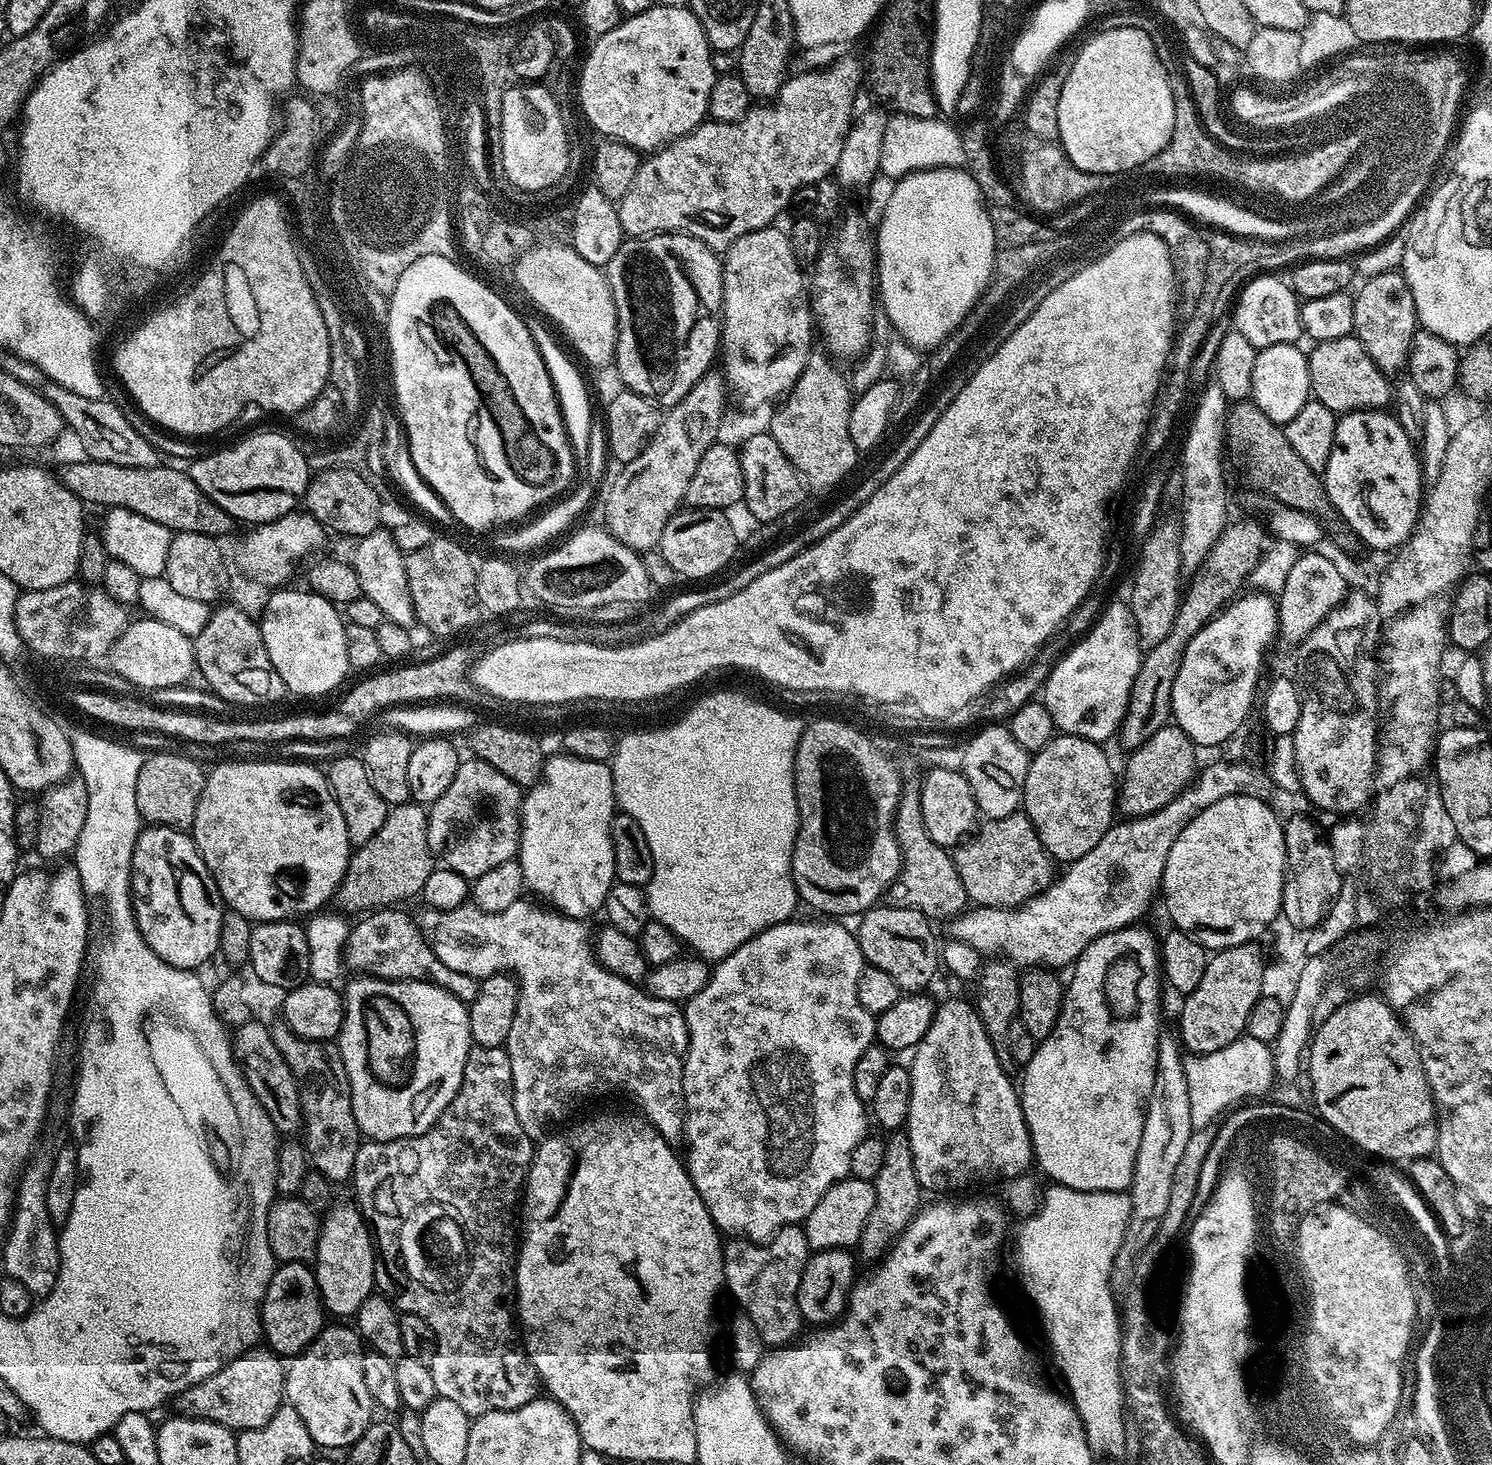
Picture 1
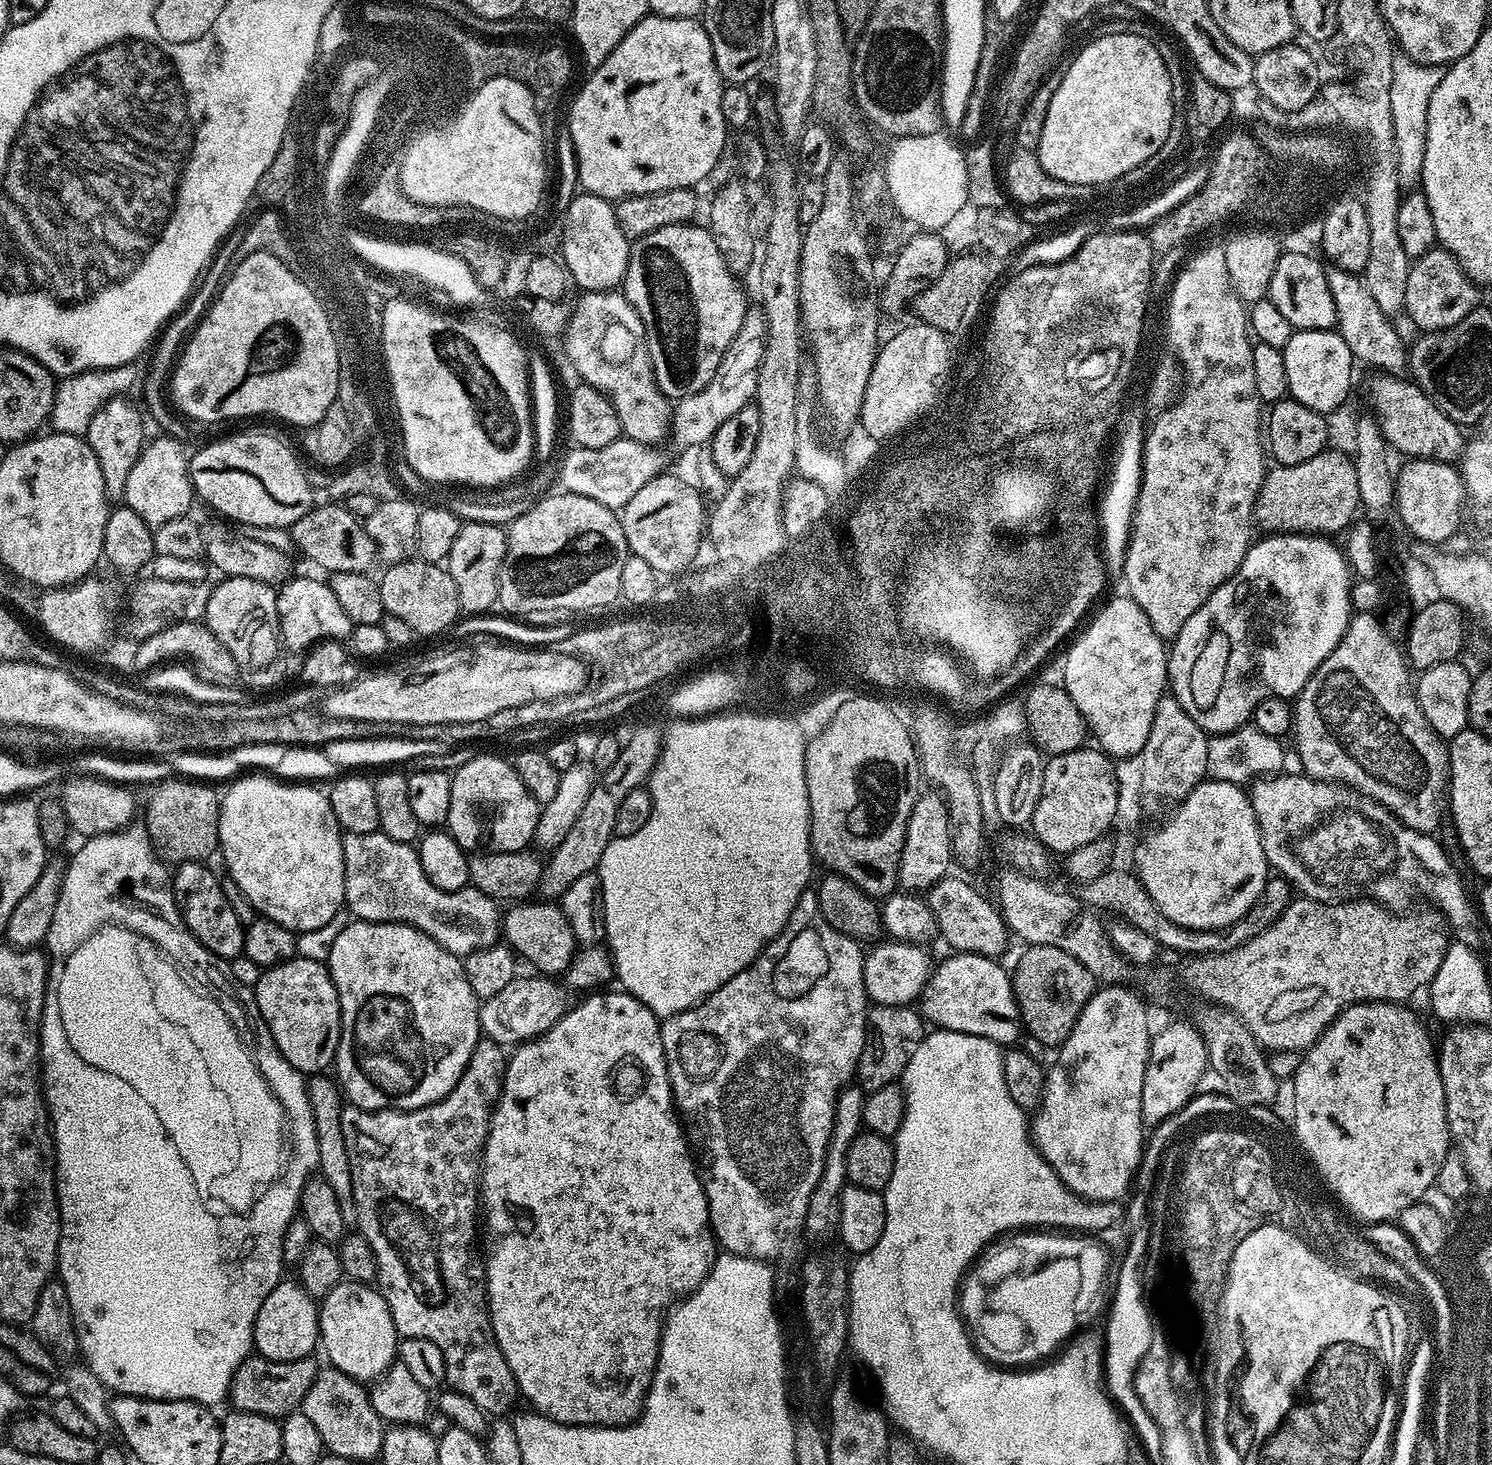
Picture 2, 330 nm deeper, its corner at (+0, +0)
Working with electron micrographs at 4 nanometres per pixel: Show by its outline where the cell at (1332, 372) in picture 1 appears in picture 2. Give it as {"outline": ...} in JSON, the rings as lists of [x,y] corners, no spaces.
{"outline":[[[1380,374],[1372,384],[1372,406],[1381,434],[1404,458],[1437,460],[1455,465],[1463,457],[1465,429],[1451,420],[1420,388],[1419,384],[1399,375]]]}

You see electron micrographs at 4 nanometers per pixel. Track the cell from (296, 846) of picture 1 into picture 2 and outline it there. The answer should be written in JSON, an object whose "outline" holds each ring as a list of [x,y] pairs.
{"outline":[[[248,774],[244,777],[246,777],[245,780],[240,778],[229,783],[228,793],[225,791],[220,801],[220,842],[218,852],[219,855],[224,855],[224,864],[228,867],[225,868],[227,875],[231,876],[234,882],[238,882],[238,886],[242,886],[242,894],[246,894],[246,898],[250,898],[250,902],[263,919],[278,922],[278,926],[286,926],[290,931],[297,934],[318,930],[319,927],[330,922],[335,915],[340,914],[346,904],[344,898],[344,842],[342,829],[340,823],[334,818],[334,810],[330,810],[327,795],[316,789],[319,787],[308,782],[281,782],[279,779],[269,778],[264,774]]]}

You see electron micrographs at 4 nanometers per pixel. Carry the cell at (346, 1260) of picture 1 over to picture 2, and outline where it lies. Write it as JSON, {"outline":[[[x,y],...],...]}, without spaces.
{"outline":[[[347,1278],[340,1281],[330,1294],[326,1294],[319,1301],[320,1338],[322,1352],[328,1355],[327,1363],[342,1374],[361,1382],[375,1382],[388,1371],[398,1356],[398,1333],[394,1326],[394,1318],[390,1314],[390,1306],[386,1302],[384,1293],[372,1284],[359,1284],[356,1280]]]}

